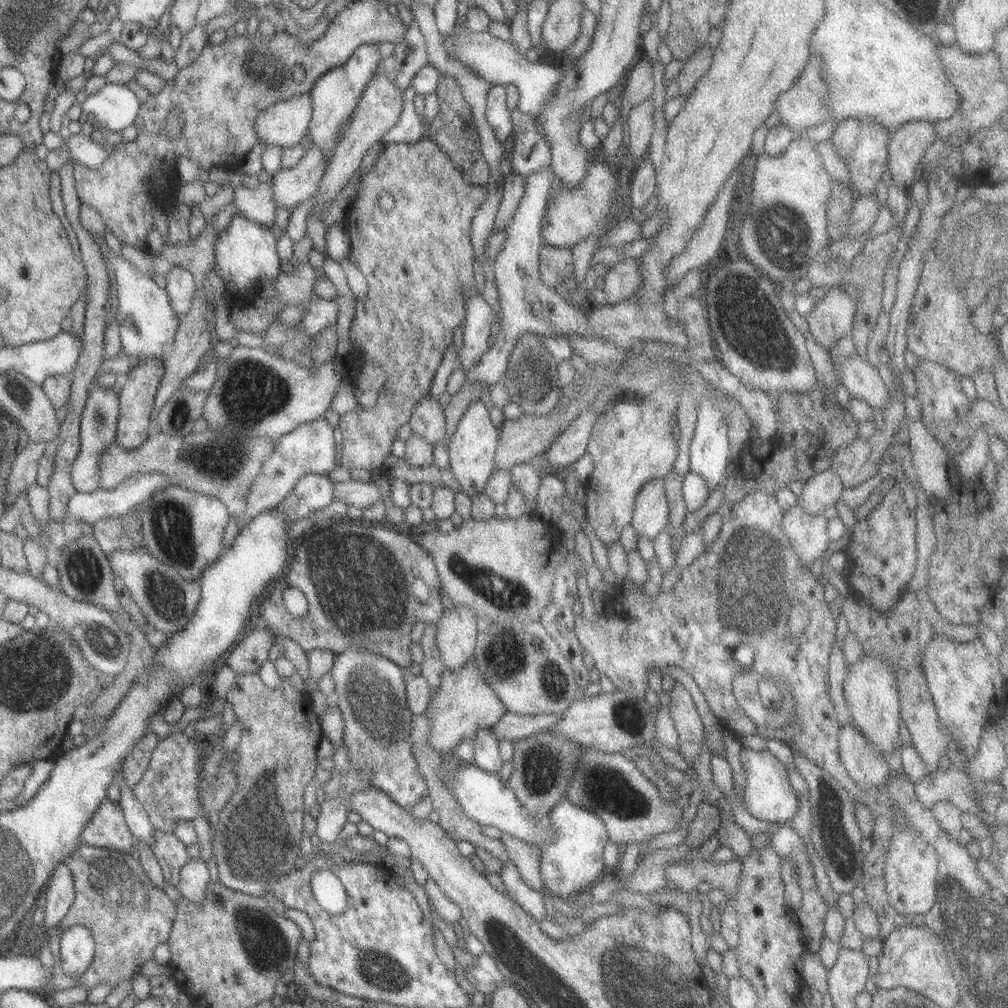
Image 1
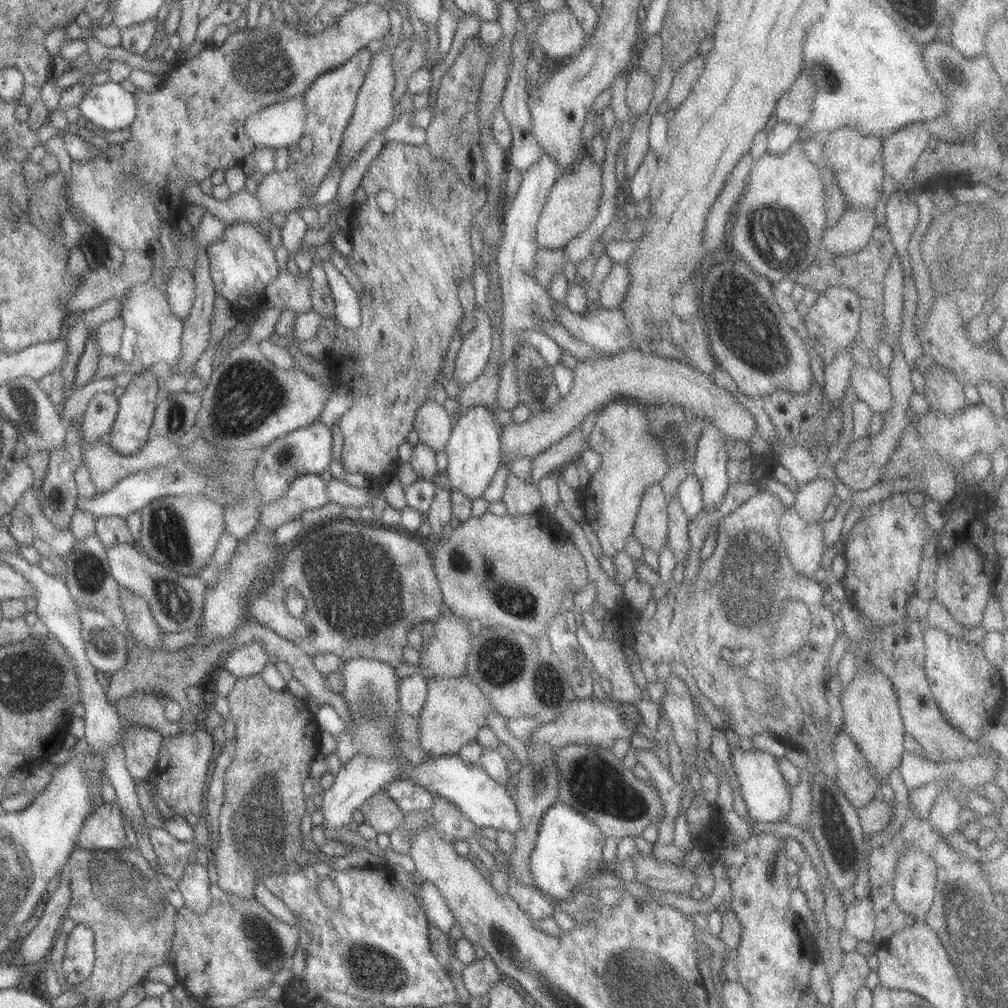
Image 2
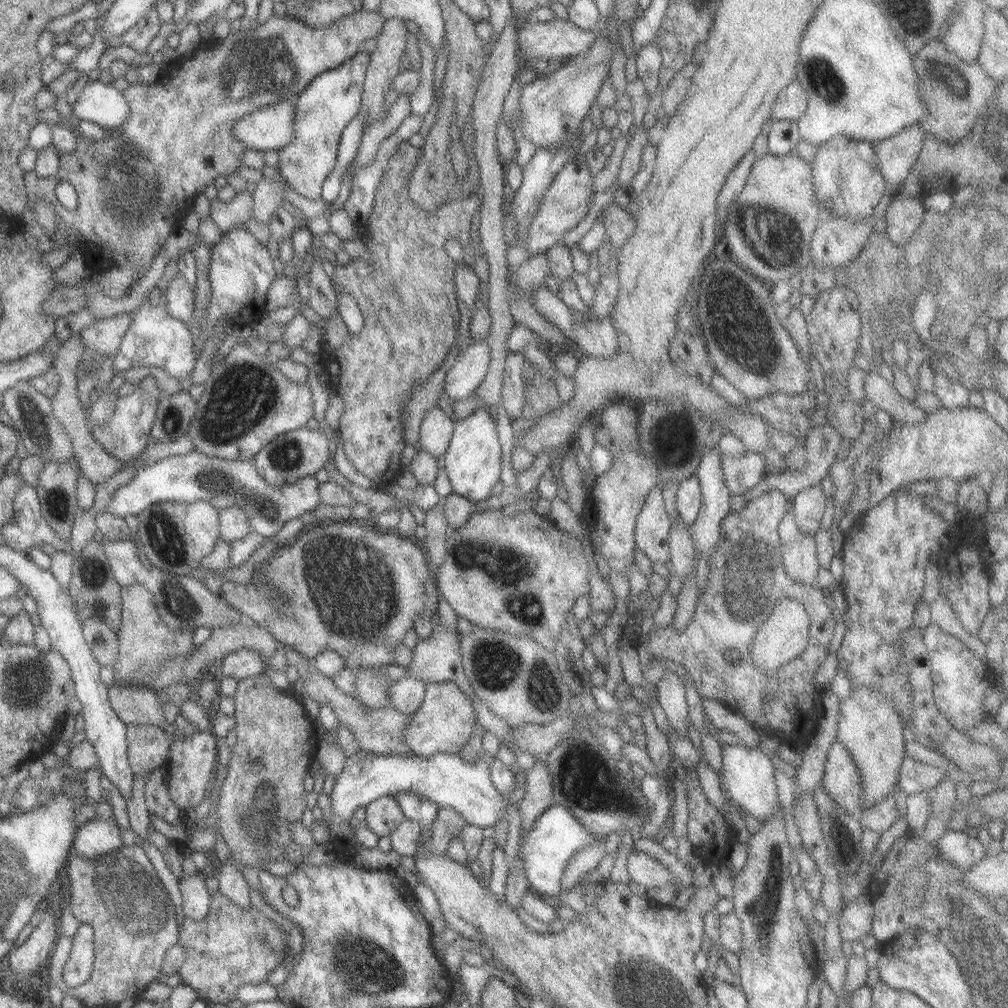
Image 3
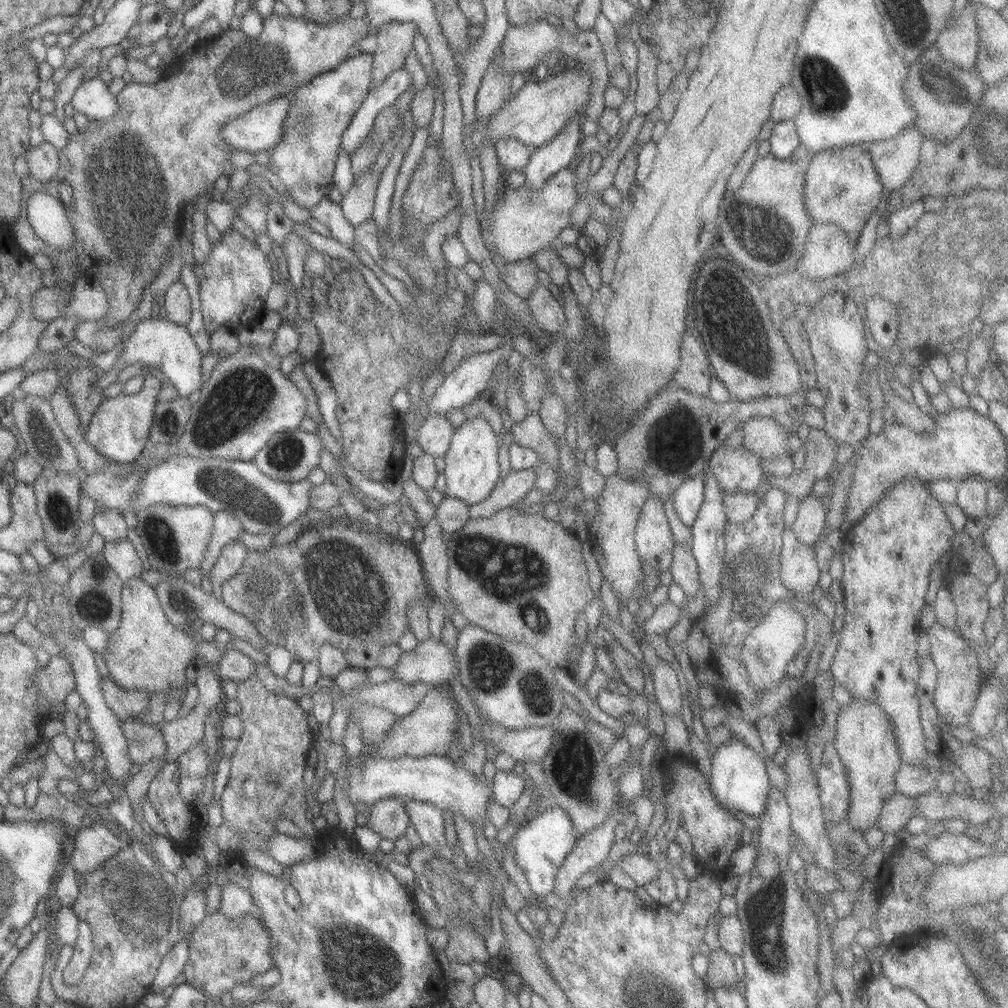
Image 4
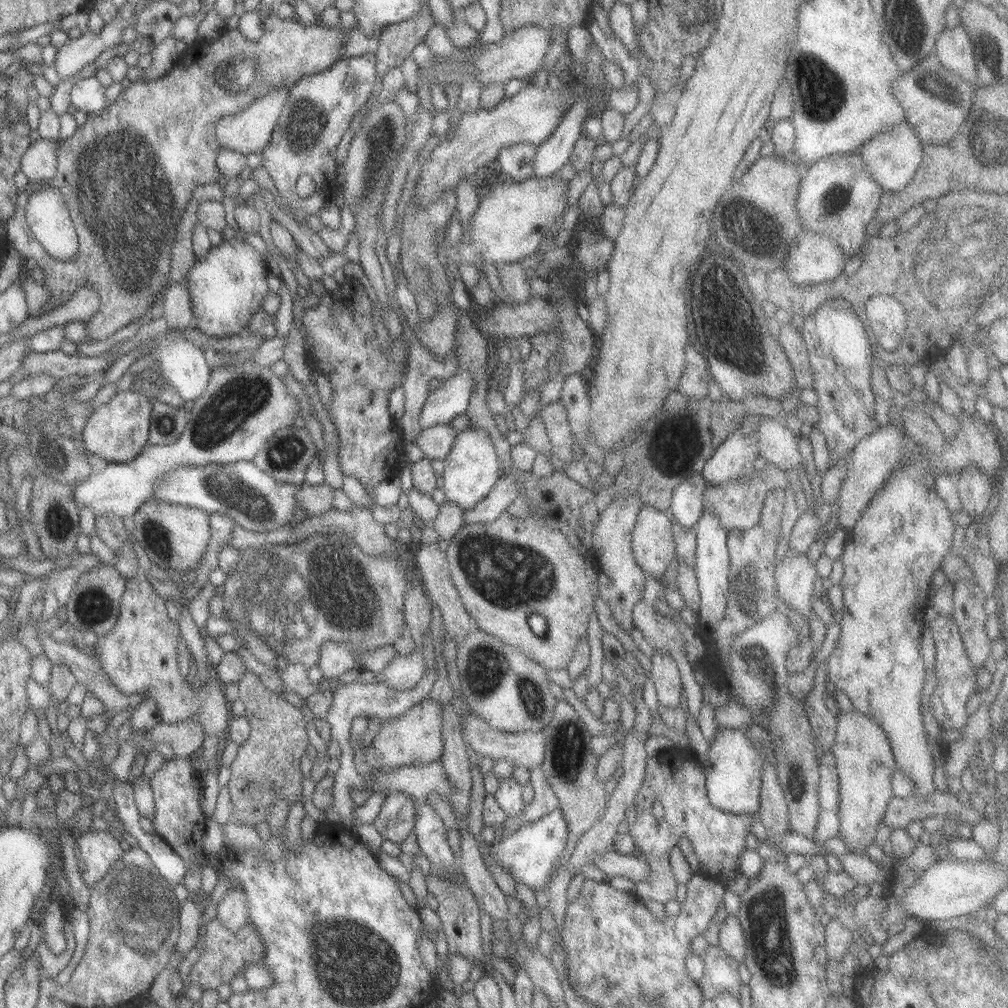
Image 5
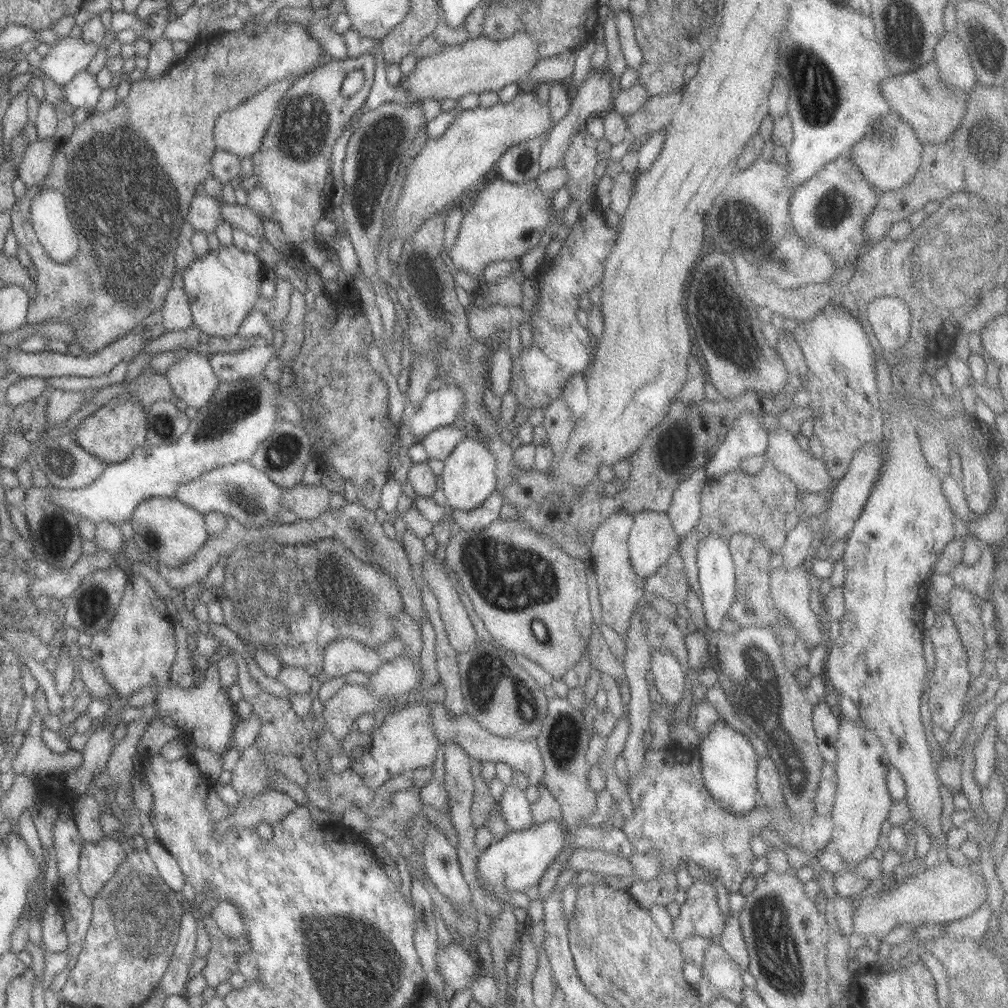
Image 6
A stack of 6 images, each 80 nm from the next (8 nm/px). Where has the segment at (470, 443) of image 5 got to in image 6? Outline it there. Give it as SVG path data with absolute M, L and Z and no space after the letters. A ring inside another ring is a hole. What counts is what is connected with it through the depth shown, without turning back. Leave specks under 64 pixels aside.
M463 438L442 462L443 469L439 475L445 507L466 512L481 504L493 492L496 463L491 453L487 451L487 446L483 446L482 442Z

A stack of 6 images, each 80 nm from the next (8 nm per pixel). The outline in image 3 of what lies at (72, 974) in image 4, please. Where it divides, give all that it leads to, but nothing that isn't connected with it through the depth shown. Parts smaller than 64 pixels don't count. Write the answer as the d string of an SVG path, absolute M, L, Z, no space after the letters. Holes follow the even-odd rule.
M81 924L71 938L69 957L62 968L63 984L69 988L75 988L83 984L92 971L93 961L93 932L88 925Z

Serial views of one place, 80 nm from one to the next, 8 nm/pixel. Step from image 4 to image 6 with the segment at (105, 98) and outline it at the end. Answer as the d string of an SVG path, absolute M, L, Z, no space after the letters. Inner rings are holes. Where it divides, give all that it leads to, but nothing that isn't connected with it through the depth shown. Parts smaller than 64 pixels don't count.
M85 69L80 70L73 78L62 86L64 101L75 109L85 108L91 112L95 107L102 88L96 83L94 76Z

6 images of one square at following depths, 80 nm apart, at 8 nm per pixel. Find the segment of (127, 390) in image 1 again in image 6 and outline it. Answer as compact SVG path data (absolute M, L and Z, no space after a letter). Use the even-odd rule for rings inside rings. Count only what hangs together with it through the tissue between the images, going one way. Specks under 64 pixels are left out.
M122 393L116 401L103 404L93 414L81 419L79 428L75 430L73 442L76 447L106 464L126 460L133 454L135 448L145 444L147 432L145 413L145 407L139 404L134 396Z

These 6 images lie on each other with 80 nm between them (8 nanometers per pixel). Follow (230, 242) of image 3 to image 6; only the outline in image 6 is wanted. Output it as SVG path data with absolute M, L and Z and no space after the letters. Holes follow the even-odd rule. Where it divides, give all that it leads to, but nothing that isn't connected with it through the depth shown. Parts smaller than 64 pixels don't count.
M232 244L209 251L193 259L181 272L192 326L208 337L225 338L236 334L253 303L259 298L263 268L254 253L235 248Z

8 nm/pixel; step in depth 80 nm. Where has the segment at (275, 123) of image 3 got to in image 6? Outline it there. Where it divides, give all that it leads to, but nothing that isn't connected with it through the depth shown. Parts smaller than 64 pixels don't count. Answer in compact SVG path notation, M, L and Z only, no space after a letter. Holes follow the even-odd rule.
M285 77L283 80L268 84L233 108L221 111L215 119L212 130L215 150L232 154L240 160L250 157L258 149L265 127L268 126L269 121L273 118L279 99L282 98L283 93L295 79L295 77Z

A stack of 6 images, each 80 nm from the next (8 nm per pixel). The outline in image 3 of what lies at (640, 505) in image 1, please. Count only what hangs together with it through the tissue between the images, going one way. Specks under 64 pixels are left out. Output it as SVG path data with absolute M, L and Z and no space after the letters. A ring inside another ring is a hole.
M655 485L645 497L634 525L634 545L651 562L667 566L669 517L665 513L662 488Z

